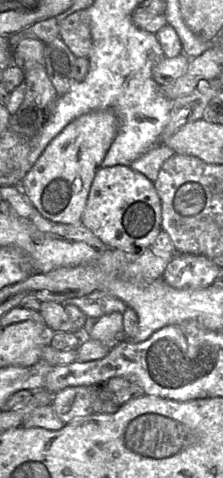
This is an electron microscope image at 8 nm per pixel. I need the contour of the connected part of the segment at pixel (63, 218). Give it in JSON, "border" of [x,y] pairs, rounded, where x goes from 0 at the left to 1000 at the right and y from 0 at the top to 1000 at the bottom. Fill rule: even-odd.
{"border":[[[426,230],[323,251],[224,295],[81,387],[197,456],[274,469],[363,467],[426,362],[525,282],[529,264],[502,230]]]}

